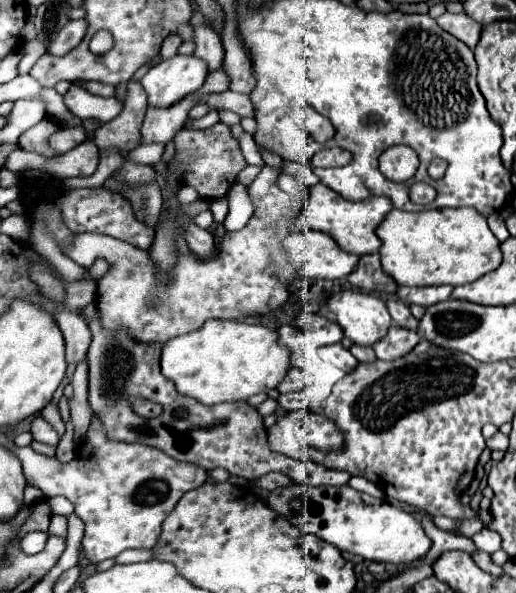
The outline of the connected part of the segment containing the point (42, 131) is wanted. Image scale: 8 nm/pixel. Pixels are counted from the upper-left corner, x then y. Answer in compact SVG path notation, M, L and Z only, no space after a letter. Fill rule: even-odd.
M43 119L39 125L35 125L33 129L29 129L27 133L23 133L19 137L19 147L23 151L35 151L35 153L41 153L41 155L47 155L47 157L53 157L55 153L51 151L51 147L47 145L47 137L51 133L55 133L59 127L57 123L51 123L51 119Z

